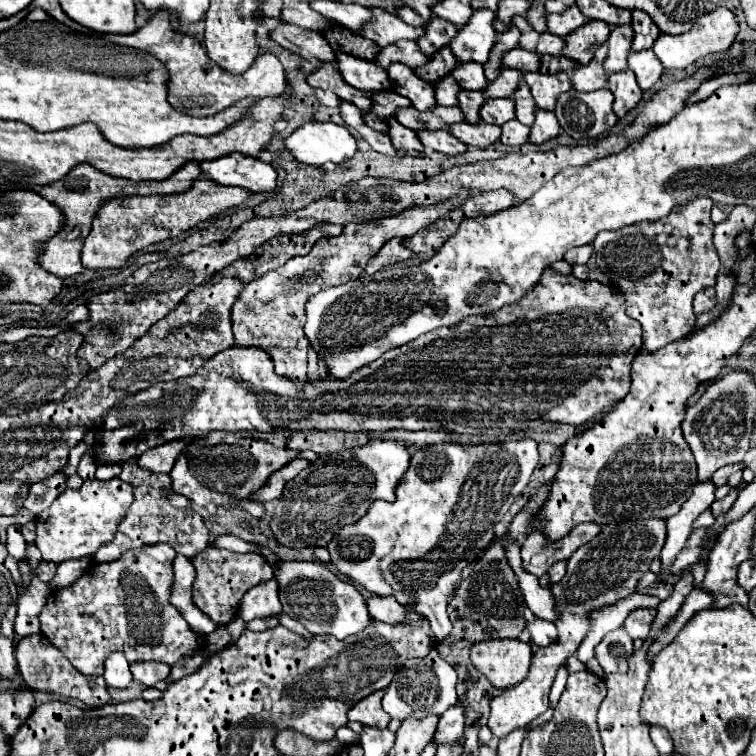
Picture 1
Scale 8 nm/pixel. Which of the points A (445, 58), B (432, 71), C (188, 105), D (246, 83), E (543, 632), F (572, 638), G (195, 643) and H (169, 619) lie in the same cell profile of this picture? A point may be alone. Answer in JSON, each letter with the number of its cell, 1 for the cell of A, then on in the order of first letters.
{"A":1,"B":1,"C":2,"D":2,"E":3,"F":4,"G":5,"H":5}

